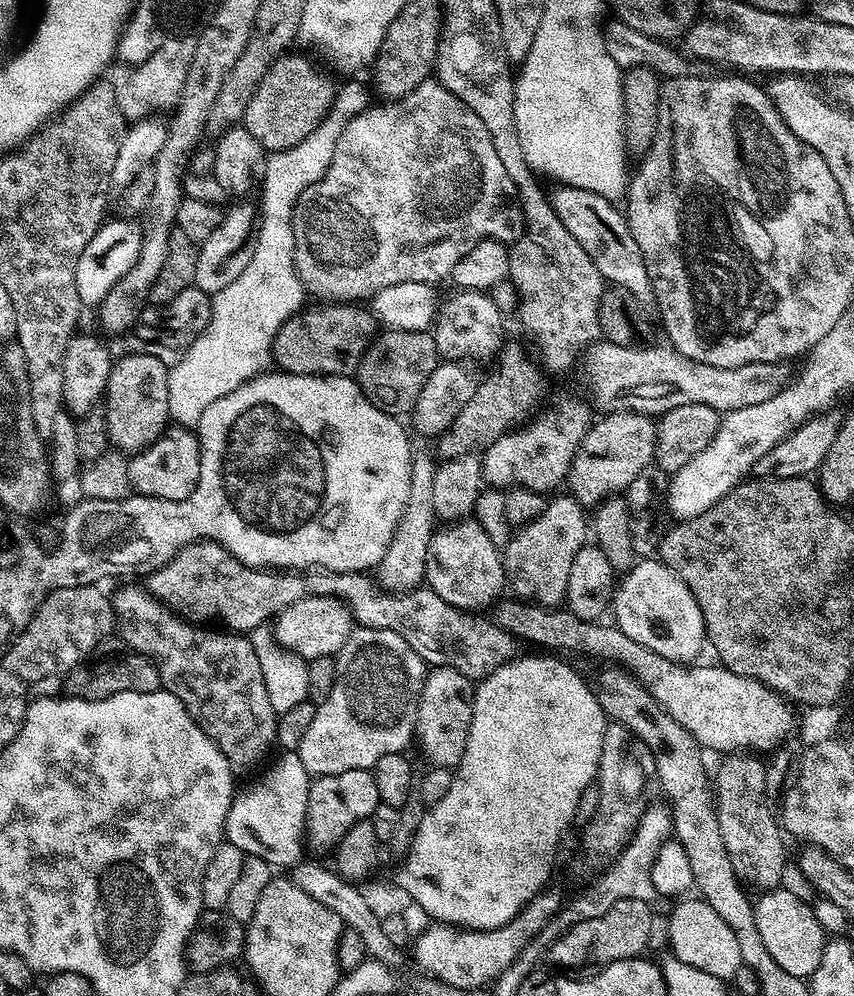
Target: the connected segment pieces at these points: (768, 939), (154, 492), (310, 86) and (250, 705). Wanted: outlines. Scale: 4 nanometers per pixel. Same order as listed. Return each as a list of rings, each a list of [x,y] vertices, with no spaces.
[[[781,888],[763,893],[758,899],[754,904],[755,924],[766,950],[788,974],[794,974],[803,980],[810,978],[821,962],[822,950],[826,943],[826,931],[816,920],[813,907],[808,905],[807,901],[798,899],[796,895]]]
[[[169,426],[143,452],[128,460],[130,489],[135,495],[149,500],[185,500],[194,494],[200,477],[200,437],[191,428]]]
[[[285,54],[273,62],[270,70],[266,70],[266,78],[258,82],[254,90],[254,98],[250,98],[250,106],[246,106],[246,114],[242,126],[258,138],[265,153],[271,154],[290,150],[290,146],[298,146],[324,115],[330,110],[334,99],[334,84],[322,76],[304,57]]]
[[[120,588],[116,596],[111,597],[111,602],[118,632],[120,628],[125,642],[132,647],[129,649],[156,663],[163,691],[174,694],[174,698],[182,702],[190,718],[194,718],[194,722],[208,735],[210,742],[214,742],[221,754],[227,758],[233,773],[240,776],[254,769],[276,744],[278,713],[272,708],[270,698],[267,697],[262,668],[249,637],[231,630],[215,632],[212,629],[215,627],[212,626],[199,628],[198,625],[191,624],[196,622],[177,614],[164,600],[155,595],[152,597],[144,588]]]

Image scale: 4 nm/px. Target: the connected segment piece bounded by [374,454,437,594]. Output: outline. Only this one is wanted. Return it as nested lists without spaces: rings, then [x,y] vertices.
[[[413,455],[412,473],[410,474],[410,494],[406,498],[406,506],[402,510],[402,518],[396,524],[394,534],[374,576],[379,587],[391,594],[411,592],[412,589],[421,587],[424,580],[424,567],[426,554],[434,535],[437,523],[436,511],[432,502],[434,494],[434,474],[436,468],[428,456]]]

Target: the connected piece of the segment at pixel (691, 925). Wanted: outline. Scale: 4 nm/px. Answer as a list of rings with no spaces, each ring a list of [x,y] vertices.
[[[688,898],[681,899],[682,902],[678,903],[670,914],[668,938],[671,955],[688,966],[714,974],[720,979],[733,979],[743,963],[738,938],[730,930],[729,924],[722,921],[708,903],[699,898],[686,899]]]

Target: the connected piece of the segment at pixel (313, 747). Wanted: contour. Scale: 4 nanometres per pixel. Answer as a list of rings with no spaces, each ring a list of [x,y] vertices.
[[[357,627],[340,647],[334,690],[316,704],[314,722],[298,749],[309,777],[371,769],[386,754],[404,752],[413,741],[416,697],[426,665],[417,652],[390,630]]]

